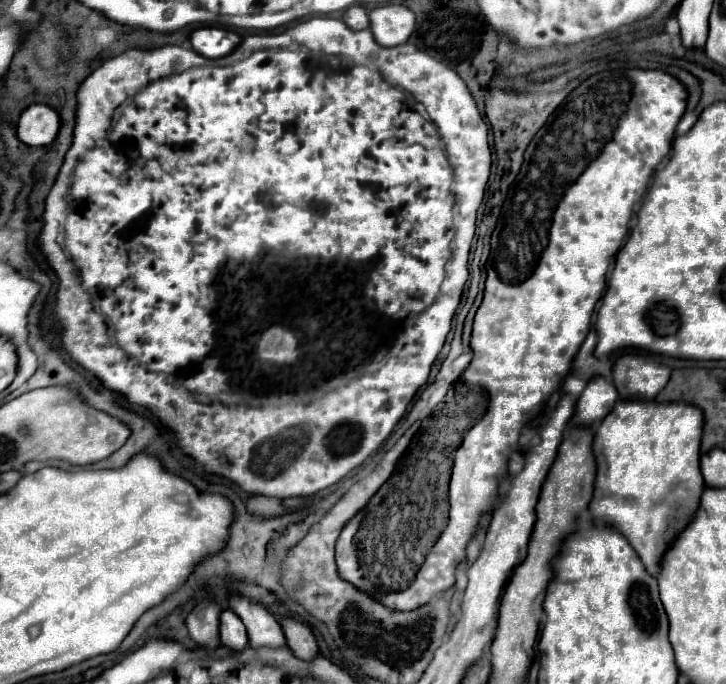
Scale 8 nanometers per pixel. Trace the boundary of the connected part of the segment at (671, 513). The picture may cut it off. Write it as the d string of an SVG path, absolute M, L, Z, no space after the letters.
M645 399L617 401L611 413L595 429L593 453L597 459L597 479L595 493L589 503L591 517L595 521L603 521L611 527L617 527L627 537L627 541L637 551L637 555L641 557L641 561L653 577L657 577L659 573L663 553L685 529L695 509L699 507L699 497L705 487L700 471L701 433L703 411L699 407L683 401L657 403Z

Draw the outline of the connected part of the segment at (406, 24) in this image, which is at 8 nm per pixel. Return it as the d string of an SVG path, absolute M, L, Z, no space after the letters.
M383 5L369 13L371 33L383 47L395 47L409 39L415 29L415 13L405 5Z

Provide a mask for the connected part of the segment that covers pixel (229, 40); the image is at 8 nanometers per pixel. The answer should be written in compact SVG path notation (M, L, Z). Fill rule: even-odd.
M197 27L191 33L191 45L193 49L207 57L207 59L217 59L229 55L237 45L241 43L241 37L229 29L219 29L219 27Z

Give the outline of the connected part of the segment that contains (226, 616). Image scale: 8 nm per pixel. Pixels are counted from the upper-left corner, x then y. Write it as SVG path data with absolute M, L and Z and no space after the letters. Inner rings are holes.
M223 609L221 611L219 635L221 635L221 643L225 647L229 647L229 649L235 649L235 651L245 649L245 645L249 643L243 621L231 609Z

